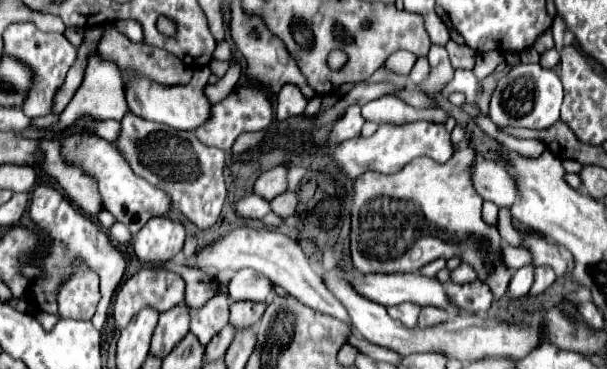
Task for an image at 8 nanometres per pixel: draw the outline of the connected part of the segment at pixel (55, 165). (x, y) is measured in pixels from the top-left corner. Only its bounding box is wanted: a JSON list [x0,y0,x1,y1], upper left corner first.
[41,141,103,215]

